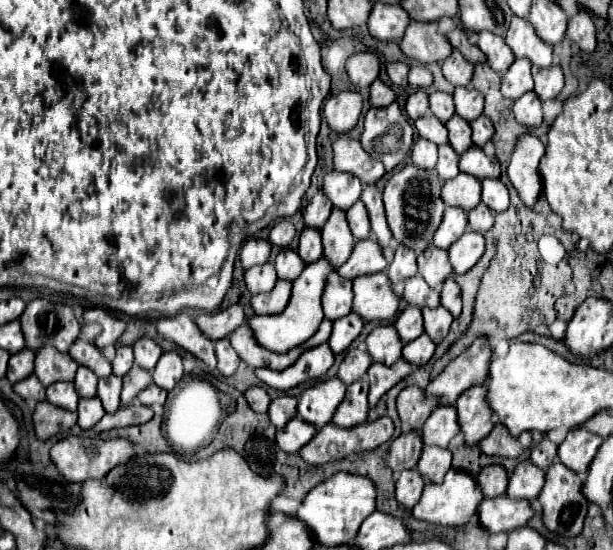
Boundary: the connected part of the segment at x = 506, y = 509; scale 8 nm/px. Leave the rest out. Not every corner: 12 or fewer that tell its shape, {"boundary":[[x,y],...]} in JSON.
{"boundary":[[485,498],[477,516],[489,534],[525,526],[527,500]]}

